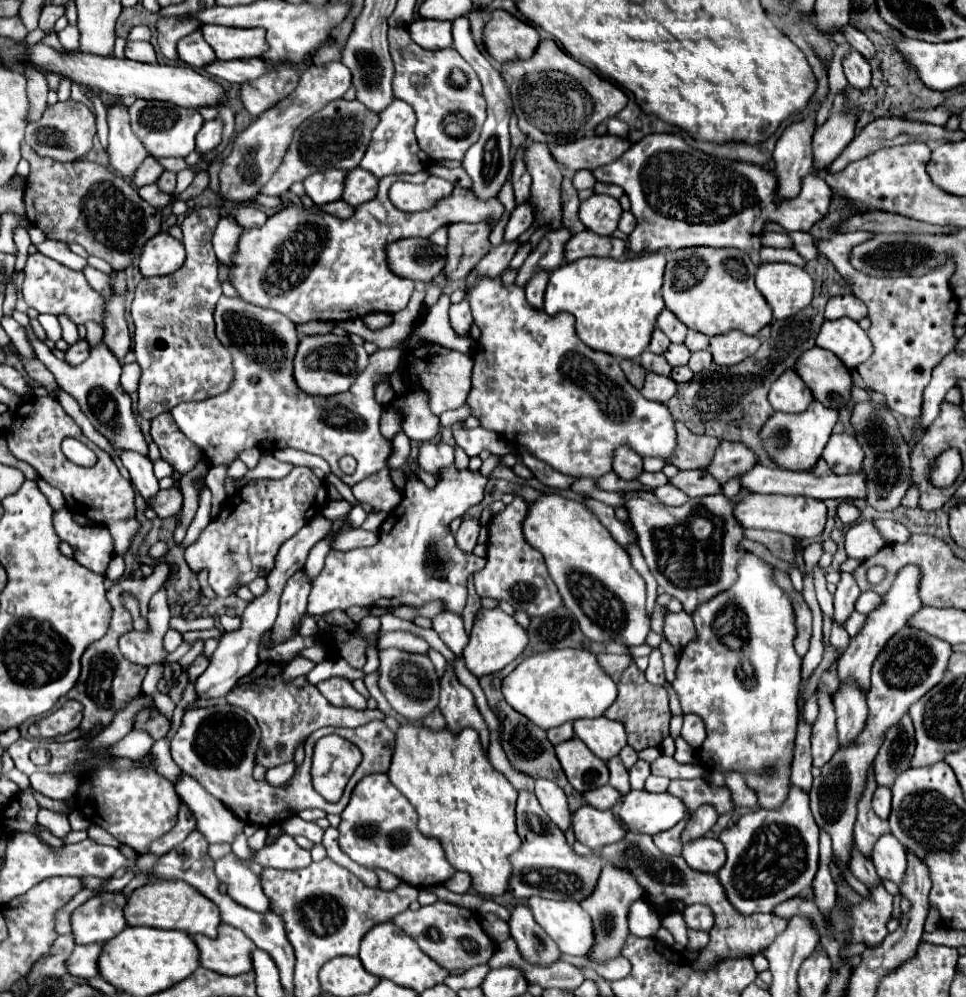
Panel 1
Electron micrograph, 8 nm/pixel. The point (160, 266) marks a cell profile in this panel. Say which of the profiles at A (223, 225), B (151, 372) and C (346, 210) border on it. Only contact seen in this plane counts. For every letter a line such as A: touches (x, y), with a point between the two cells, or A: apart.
A: apart
B: touches (174, 270)
C: apart

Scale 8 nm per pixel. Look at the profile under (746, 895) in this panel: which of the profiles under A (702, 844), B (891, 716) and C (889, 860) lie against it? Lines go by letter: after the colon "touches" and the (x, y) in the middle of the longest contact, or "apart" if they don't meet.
A: touches (725, 852)
B: touches (811, 812)
C: apart

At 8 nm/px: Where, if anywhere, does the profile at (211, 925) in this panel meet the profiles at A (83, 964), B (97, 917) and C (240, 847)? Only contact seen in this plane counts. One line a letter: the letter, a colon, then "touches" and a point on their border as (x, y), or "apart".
A: apart
B: touches (124, 912)
C: apart

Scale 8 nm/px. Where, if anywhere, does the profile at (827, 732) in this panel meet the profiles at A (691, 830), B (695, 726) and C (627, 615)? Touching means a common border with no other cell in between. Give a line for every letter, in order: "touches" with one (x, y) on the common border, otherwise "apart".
A: apart
B: apart
C: apart

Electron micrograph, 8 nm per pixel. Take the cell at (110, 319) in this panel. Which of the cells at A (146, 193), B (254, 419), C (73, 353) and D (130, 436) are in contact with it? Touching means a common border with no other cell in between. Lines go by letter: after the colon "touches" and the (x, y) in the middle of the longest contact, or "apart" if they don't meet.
A: apart
B: apart
C: apart
D: touches (111, 350)

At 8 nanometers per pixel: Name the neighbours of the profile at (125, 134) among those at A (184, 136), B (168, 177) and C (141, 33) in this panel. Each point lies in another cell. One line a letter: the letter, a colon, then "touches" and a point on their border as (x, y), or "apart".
A: touches (135, 133)
B: apart
C: apart

